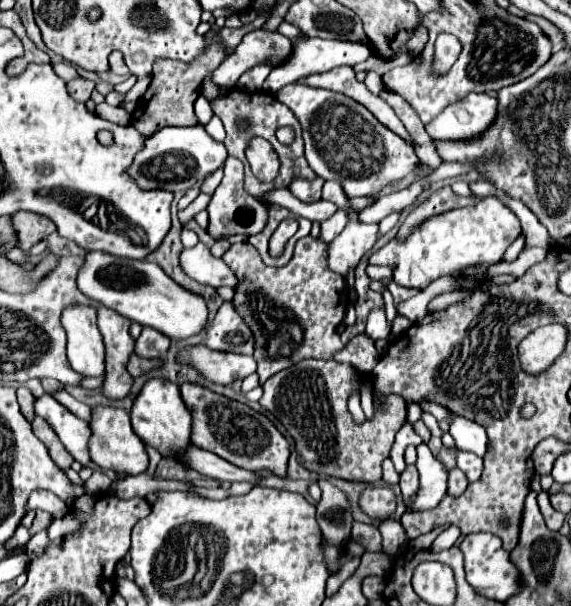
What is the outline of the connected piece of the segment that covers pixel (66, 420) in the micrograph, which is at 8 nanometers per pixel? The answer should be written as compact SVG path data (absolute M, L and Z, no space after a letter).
M43 394L41 398L35 400L35 414L51 424L51 428L61 436L61 442L73 454L75 460L79 460L83 466L89 464L91 428L87 422L73 416L65 406L61 406L49 394Z

